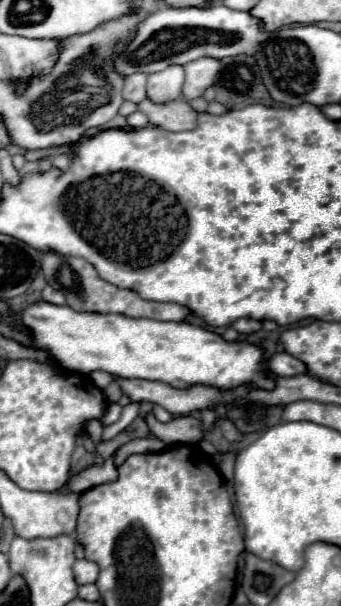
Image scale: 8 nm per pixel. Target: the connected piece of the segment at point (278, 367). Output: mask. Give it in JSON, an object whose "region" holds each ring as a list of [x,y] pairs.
{"region":[[[275,353],[269,357],[267,361],[267,369],[275,375],[281,375],[281,377],[291,377],[291,375],[301,375],[305,373],[305,365],[291,357],[289,353]]]}

